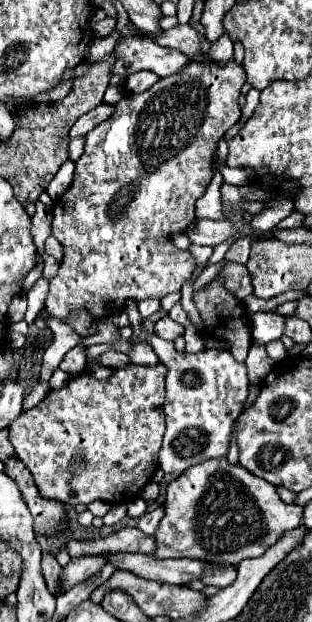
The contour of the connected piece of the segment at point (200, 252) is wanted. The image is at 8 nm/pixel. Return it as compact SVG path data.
M191 244L189 250L191 250L191 254L193 254L193 258L195 258L195 262L199 266L205 264L209 260L209 256L213 254L213 248L211 246L195 246L195 244Z

